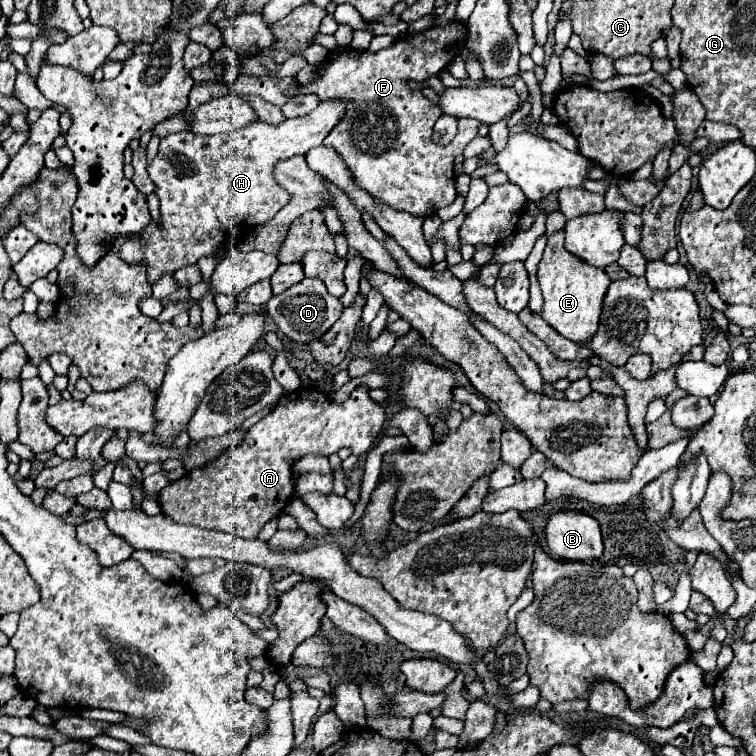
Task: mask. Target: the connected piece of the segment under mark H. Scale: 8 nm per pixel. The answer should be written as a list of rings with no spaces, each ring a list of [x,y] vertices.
[[[332,98],[320,102],[320,106],[310,114],[290,118],[280,126],[266,126],[266,122],[258,120],[230,134],[202,136],[194,132],[180,132],[164,138],[160,142],[158,156],[148,166],[150,180],[158,186],[156,194],[160,198],[162,224],[150,224],[146,230],[142,230],[140,234],[144,242],[124,242],[122,258],[126,258],[126,262],[146,262],[148,278],[152,284],[164,272],[174,272],[186,264],[194,264],[200,256],[212,256],[216,248],[224,244],[226,234],[238,235],[242,233],[242,226],[256,226],[272,220],[274,214],[290,202],[290,194],[282,186],[278,186],[272,176],[274,164],[288,156],[306,154],[306,150],[320,146],[322,140],[332,132],[332,128],[342,122],[346,108],[348,102],[344,98]]]

